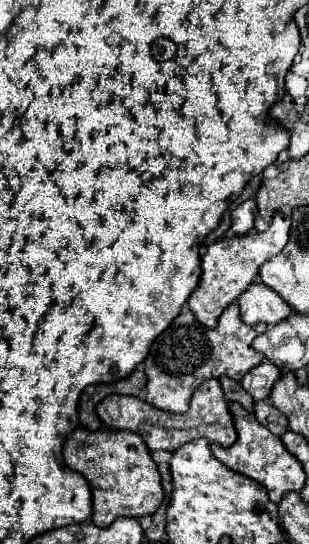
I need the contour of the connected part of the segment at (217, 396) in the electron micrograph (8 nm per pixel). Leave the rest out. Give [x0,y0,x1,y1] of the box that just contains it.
[97,375,253,451]

